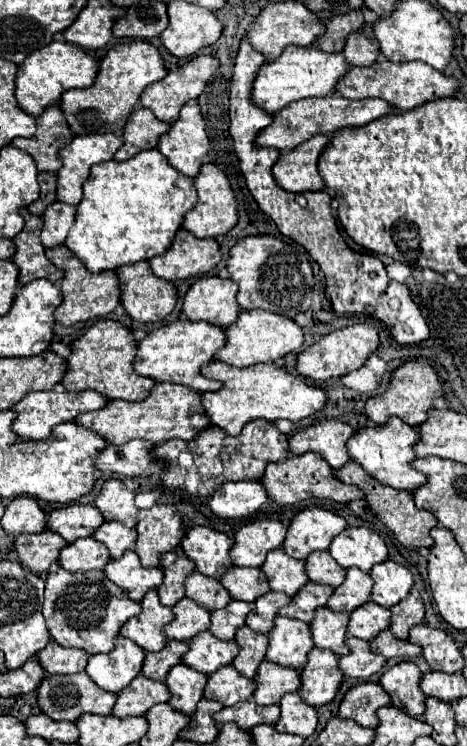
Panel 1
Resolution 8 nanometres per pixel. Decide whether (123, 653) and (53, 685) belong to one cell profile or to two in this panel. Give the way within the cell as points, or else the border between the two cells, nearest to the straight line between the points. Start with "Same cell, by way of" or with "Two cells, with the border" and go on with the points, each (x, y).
Two cells, with the border (85, 671), (100, 688), (108, 692), (117, 693)

